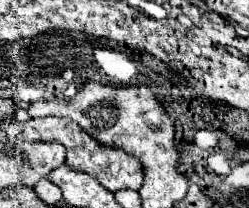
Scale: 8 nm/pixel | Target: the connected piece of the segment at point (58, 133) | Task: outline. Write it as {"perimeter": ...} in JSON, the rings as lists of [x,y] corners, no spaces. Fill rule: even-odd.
{"perimeter":[[[60,118],[32,120],[32,138],[42,140],[42,142],[62,142],[62,146],[66,146],[66,166],[94,176],[110,192],[118,192],[124,188],[138,190],[142,186],[142,164],[136,158],[128,156],[126,152],[118,148],[108,148],[108,146],[98,144],[94,138],[82,132],[76,124],[66,124]]]}

